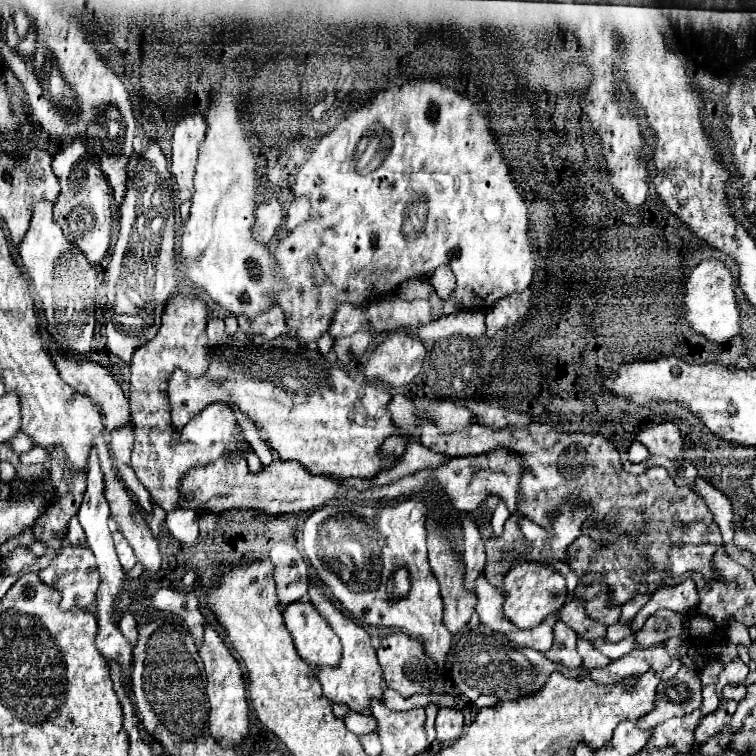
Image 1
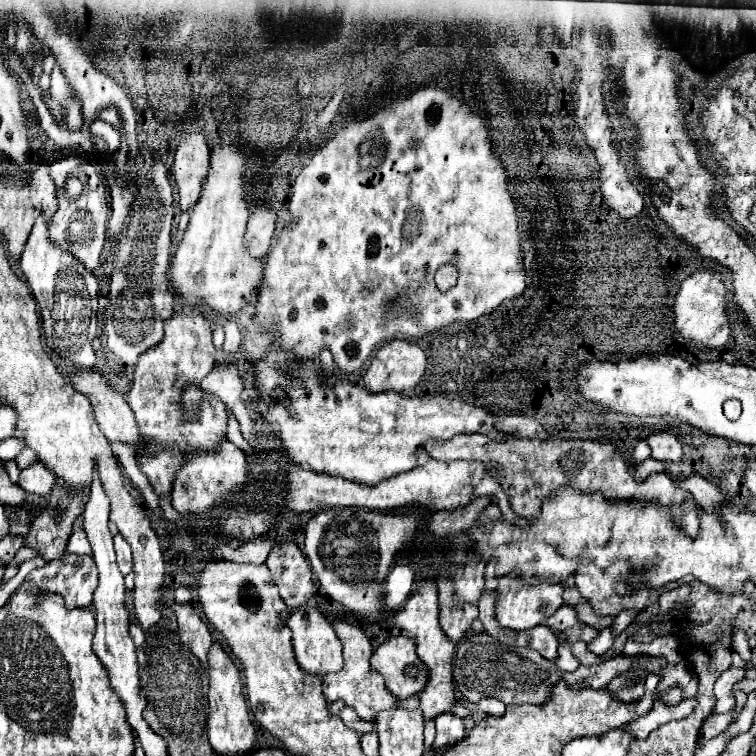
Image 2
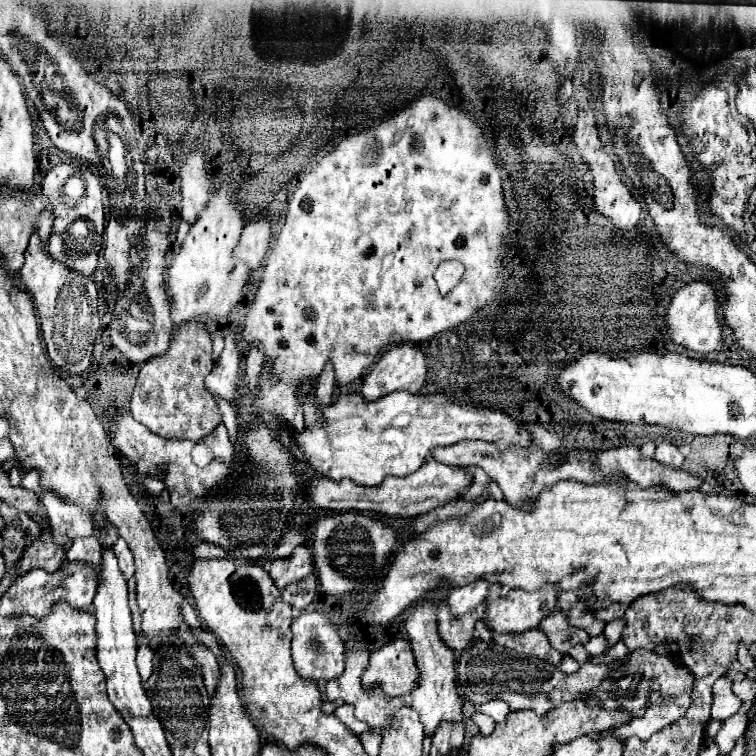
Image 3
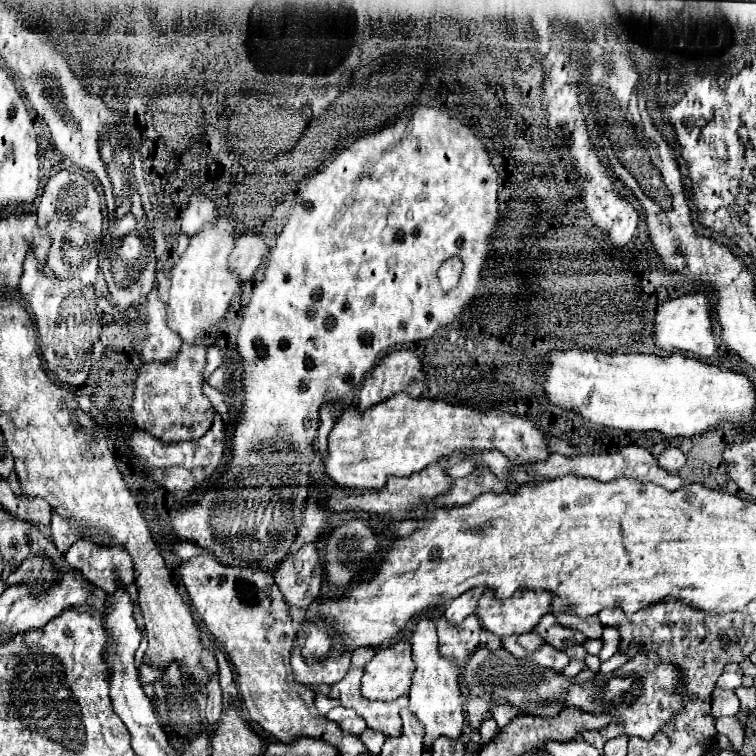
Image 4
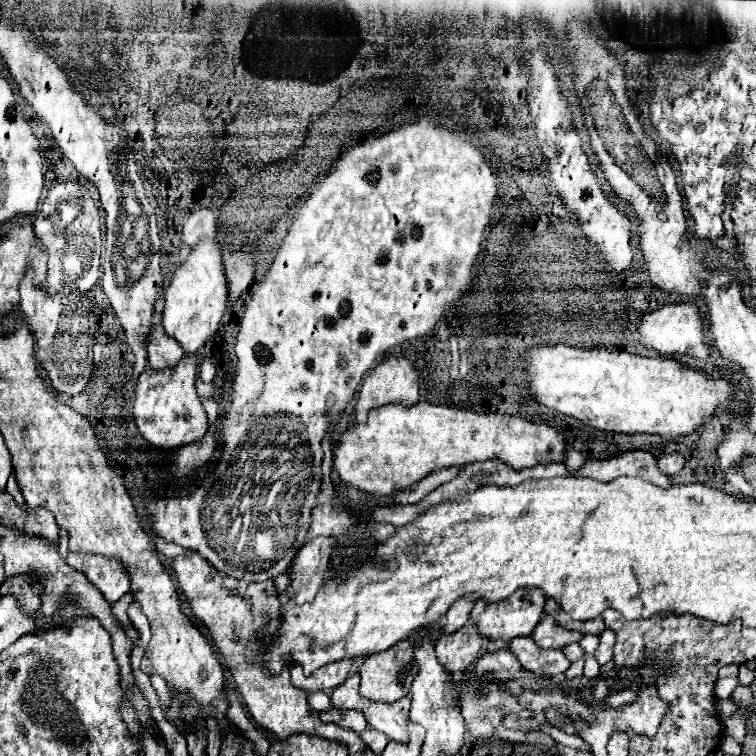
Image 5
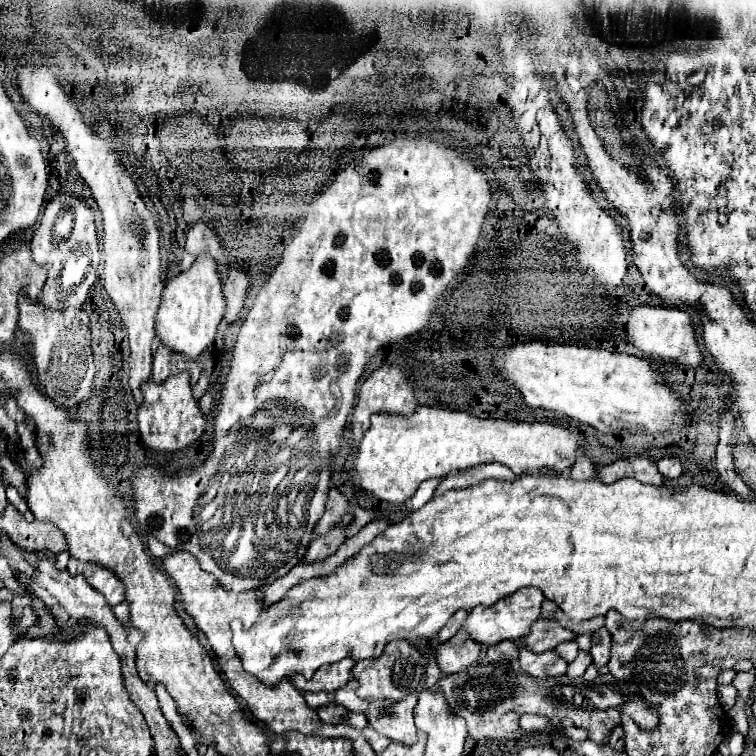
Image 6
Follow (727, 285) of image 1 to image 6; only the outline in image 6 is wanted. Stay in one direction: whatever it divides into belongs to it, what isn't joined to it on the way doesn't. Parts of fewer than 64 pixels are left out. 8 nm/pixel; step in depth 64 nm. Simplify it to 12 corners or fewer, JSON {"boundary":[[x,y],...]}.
{"boundary":[[634,306],[626,340],[660,362],[696,368],[688,312]]}

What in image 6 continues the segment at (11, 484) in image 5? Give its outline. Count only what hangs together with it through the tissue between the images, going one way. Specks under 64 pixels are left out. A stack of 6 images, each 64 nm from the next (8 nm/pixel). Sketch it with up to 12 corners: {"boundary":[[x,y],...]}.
{"boundary":[[8,488],[8,502],[28,522],[34,520],[24,498],[16,492],[16,488]]}

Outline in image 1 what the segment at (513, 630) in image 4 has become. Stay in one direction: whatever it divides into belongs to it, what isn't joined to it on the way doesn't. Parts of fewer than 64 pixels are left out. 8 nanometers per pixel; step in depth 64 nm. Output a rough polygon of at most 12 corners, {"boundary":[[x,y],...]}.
{"boundary":[[516,562],[504,576],[502,612],[534,628],[558,612],[564,576]]}

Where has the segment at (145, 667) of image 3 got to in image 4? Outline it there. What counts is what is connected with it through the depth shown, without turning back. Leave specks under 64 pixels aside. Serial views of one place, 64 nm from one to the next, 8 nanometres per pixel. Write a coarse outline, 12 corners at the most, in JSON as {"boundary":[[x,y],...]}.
{"boundary":[[150,664],[140,666],[144,683],[152,683],[162,678],[162,672]]}

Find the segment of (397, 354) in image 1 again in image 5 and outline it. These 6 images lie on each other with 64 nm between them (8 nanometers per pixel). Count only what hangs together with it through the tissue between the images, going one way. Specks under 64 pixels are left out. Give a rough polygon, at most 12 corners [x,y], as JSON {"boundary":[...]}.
{"boundary":[[404,356],[380,362],[362,382],[356,422],[384,404],[414,406],[418,372]]}

